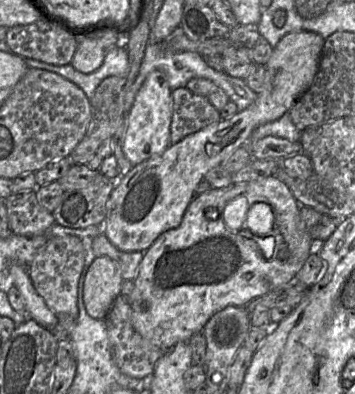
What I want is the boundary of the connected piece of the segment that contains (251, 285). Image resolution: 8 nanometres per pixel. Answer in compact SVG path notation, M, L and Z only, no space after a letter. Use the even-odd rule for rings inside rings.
M277 175L267 176L248 183L231 184L225 188L210 188L205 193L193 198L189 204L181 224L173 229L167 230L162 233L156 241L144 252L143 259L139 265L137 275L135 277L134 284L136 289L129 296L129 302L133 308L132 322L136 331L145 339L150 341L155 346L167 351L178 343L187 343L194 335L200 333L209 321L209 319L217 312L223 310L228 306L247 306L251 301L268 294L273 290L284 290L290 284L296 280L296 275L300 271L306 259L311 253L318 252L324 241L312 240L311 235L305 230L303 222L300 219L300 205L293 196L289 187L281 181ZM241 195L247 195L251 204L251 208L248 215L248 224L245 230L232 230L225 223L221 213L225 205L235 197ZM263 220L270 221L272 230L278 231L278 233L270 233L259 228ZM250 230L256 230L257 233L264 238L271 237L269 239L262 239L253 235Z

